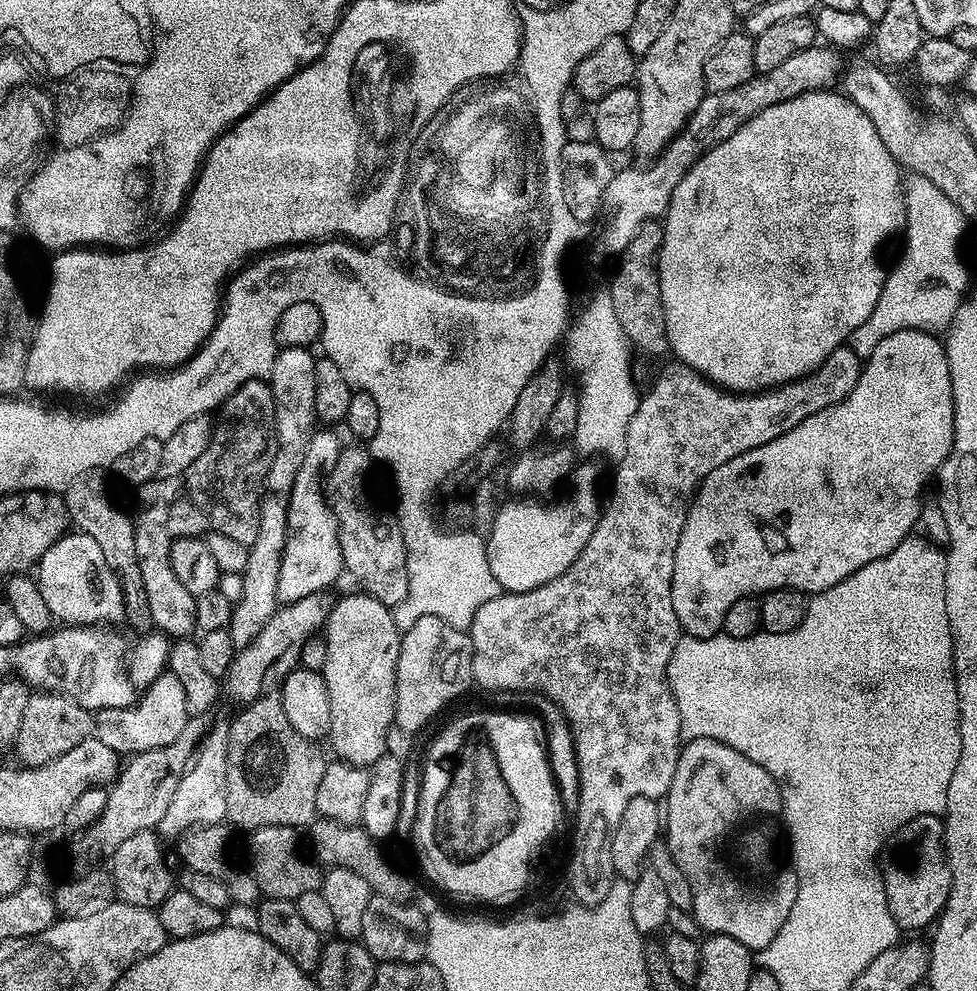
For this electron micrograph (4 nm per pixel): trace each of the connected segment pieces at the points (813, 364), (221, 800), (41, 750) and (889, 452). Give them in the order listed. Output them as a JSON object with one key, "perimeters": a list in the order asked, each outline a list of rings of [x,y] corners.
{"perimeters":[[[[806,91],[754,114],[754,118],[734,130],[730,138],[715,144],[697,159],[678,182],[663,217],[664,241],[660,244],[658,271],[660,304],[664,308],[671,355],[676,355],[683,367],[694,369],[711,383],[730,392],[759,394],[816,371],[832,351],[841,347],[852,337],[854,330],[870,318],[882,294],[886,268],[880,265],[876,248],[883,246],[887,236],[895,232],[897,235],[906,223],[906,192],[900,189],[902,168],[883,144],[874,130],[874,122],[868,120],[866,113],[847,96],[832,91]]],[[[212,724],[203,736],[203,740],[197,745],[188,768],[180,777],[176,786],[172,802],[164,817],[160,820],[157,831],[163,837],[175,839],[192,827],[197,827],[207,820],[213,823],[221,823],[227,817],[226,794],[228,783],[226,782],[226,770],[228,769],[228,724]]],[[[36,690],[31,693],[26,710],[22,711],[22,724],[14,741],[14,749],[23,767],[37,770],[92,735],[93,713],[82,707],[75,698],[58,692]]],[[[907,328],[890,334],[890,338],[882,338],[882,342],[878,342],[871,356],[867,357],[854,390],[850,390],[850,394],[842,398],[842,402],[826,406],[818,410],[818,414],[810,414],[810,418],[806,418],[786,434],[754,450],[743,452],[738,458],[730,458],[730,462],[715,468],[697,488],[682,526],[682,534],[678,538],[678,550],[674,554],[672,601],[674,614],[678,614],[681,629],[692,638],[717,635],[724,623],[724,616],[730,610],[730,606],[734,606],[734,602],[777,590],[795,590],[800,594],[822,592],[842,582],[862,566],[890,554],[890,550],[898,547],[913,531],[915,519],[918,518],[922,505],[920,495],[924,492],[924,483],[931,476],[933,479],[944,465],[944,459],[952,449],[953,434],[952,379],[948,369],[948,355],[944,352],[941,337],[930,332],[920,332],[917,328]]]]}

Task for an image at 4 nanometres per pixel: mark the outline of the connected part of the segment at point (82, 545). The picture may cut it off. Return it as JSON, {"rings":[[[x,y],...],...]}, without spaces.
{"rings":[[[79,530],[69,531],[42,554],[34,579],[42,592],[43,601],[52,611],[53,617],[65,625],[80,626],[87,622],[96,626],[108,622],[111,616],[124,612],[124,596],[120,593],[117,573],[106,562],[102,546],[90,538],[90,534]]]}

